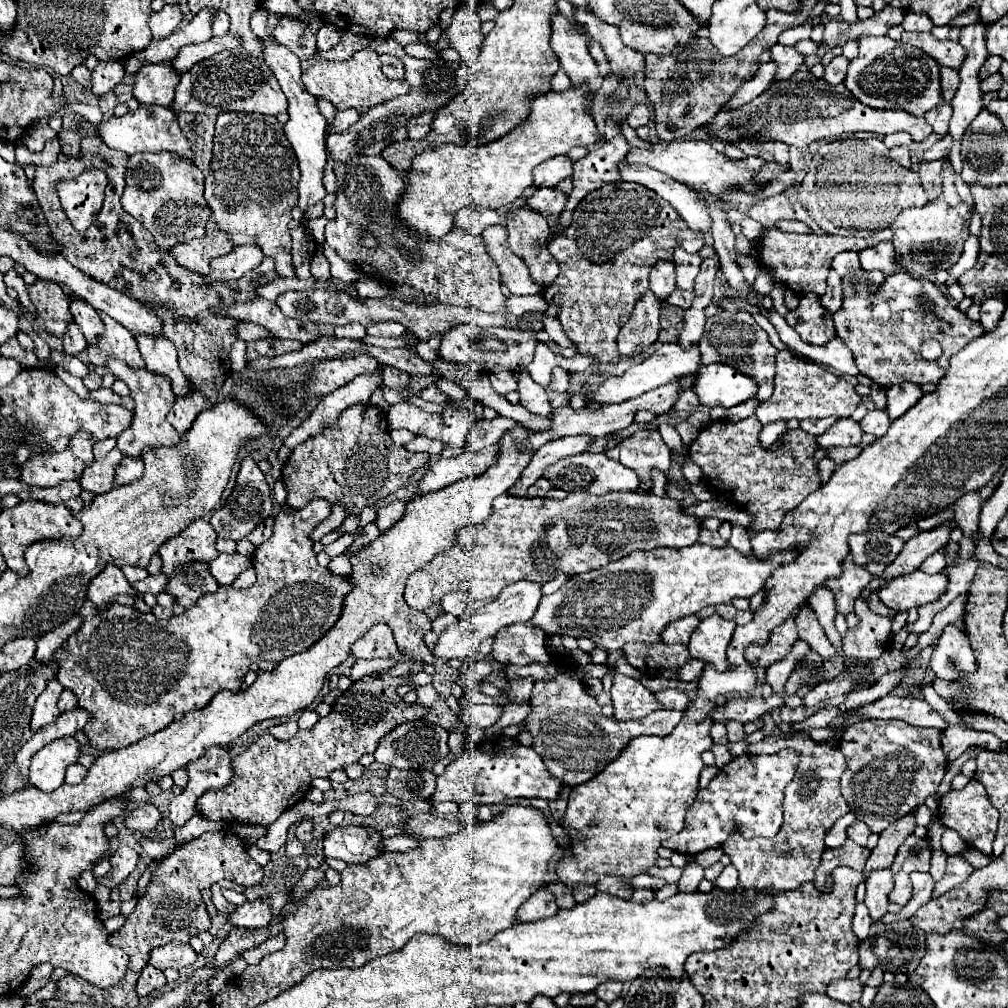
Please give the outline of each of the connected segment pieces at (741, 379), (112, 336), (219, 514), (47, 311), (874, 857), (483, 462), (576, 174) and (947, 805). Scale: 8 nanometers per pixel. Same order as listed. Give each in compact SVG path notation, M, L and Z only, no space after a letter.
M725 363L701 367L695 381L695 393L707 407L735 407L755 397L757 389L759 385L753 379L747 379L747 375L735 371L735 367L727 367Z
M99 313L103 323L105 323L105 333L101 335L99 343L89 347L89 361L95 367L107 367L107 357L115 357L121 359L123 363L127 363L131 369L139 369L145 367L143 357L137 349L137 339L131 331L127 331L121 323L115 323L115 319L111 319L109 315Z
M247 453L245 459L241 461L241 469L237 473L237 483L233 487L233 493L227 497L225 505L213 513L209 523L213 525L213 529L217 531L219 537L239 541L239 539L247 537L263 519L267 519L271 515L271 507L273 507L271 489L267 485L267 479L261 473L261 469L257 467L257 463L251 459L251 455Z
M37 279L27 287L31 303L37 309L37 323L43 325L51 335L63 337L67 333L67 323L73 321L69 311L71 299L59 289L59 285L45 279Z
M905 815L903 819L895 821L891 827L887 827L881 837L879 837L879 843L877 847L871 851L867 863L865 863L865 871L863 871L863 877L867 879L867 875L871 871L877 871L879 867L891 867L901 843L913 833L915 829L915 819L913 815Z
M495 443L479 451L463 451L457 457L449 457L449 459L443 457L429 467L429 471L419 483L419 493L439 491L459 479L477 477L497 463L499 453L501 453L501 447Z
M609 119L609 121L607 121L605 135L603 135L603 145L601 145L601 149L589 151L589 155L585 155L583 159L579 159L579 161L573 165L573 177L571 177L571 179L573 179L573 191L569 193L567 207L563 209L563 215L559 215L559 223L557 223L557 227L553 229L553 237L555 237L555 235L561 235L561 231L563 231L565 227L569 227L571 215L573 215L577 203L579 203L587 193L591 193L591 191L595 191L595 189L599 189L599 187L603 187L603 185L607 185L607 183L615 183L615 181L621 179L621 177L619 177L619 171L617 171L617 165L625 159L625 155L627 155L629 149L631 149L631 145L629 145L627 139L619 133L619 127Z
M969 781L963 789L943 795L939 799L937 817L945 827L955 829L961 839L995 841L999 811L995 811L979 781Z

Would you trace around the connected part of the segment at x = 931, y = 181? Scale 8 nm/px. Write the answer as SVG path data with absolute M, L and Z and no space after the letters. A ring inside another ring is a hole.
M943 161L923 163L921 169L919 169L921 185L923 185L923 191L927 193L927 199L929 199L929 202L937 199L937 197L941 195L941 185L943 185L941 171L943 171Z

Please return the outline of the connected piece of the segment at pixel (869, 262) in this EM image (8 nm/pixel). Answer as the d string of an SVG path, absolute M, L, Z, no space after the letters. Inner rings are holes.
M891 241L879 243L877 247L871 247L867 251L861 251L859 253L859 259L861 259L861 267L865 271L879 269L879 271L885 273L885 277L889 277L891 273L895 273L895 271L901 269L901 261L895 255L895 247L893 247Z

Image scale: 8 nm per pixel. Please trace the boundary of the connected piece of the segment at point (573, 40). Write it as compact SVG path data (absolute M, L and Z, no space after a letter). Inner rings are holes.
M561 13L551 17L551 49L557 53L561 67L571 77L573 85L587 83L595 93L601 87L603 77L587 51L587 43L587 33L577 29L575 19L569 19Z

